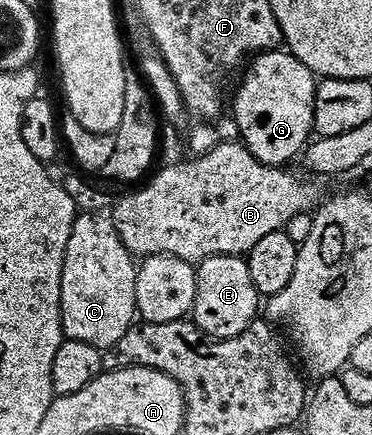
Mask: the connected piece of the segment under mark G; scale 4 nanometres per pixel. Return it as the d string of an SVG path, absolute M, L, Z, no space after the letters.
M278 48L257 55L249 66L245 71L246 79L243 80L242 87L234 98L232 111L241 141L252 152L252 156L256 156L256 160L260 160L264 165L289 167L290 161L305 151L314 134L314 105L319 79L297 56Z

